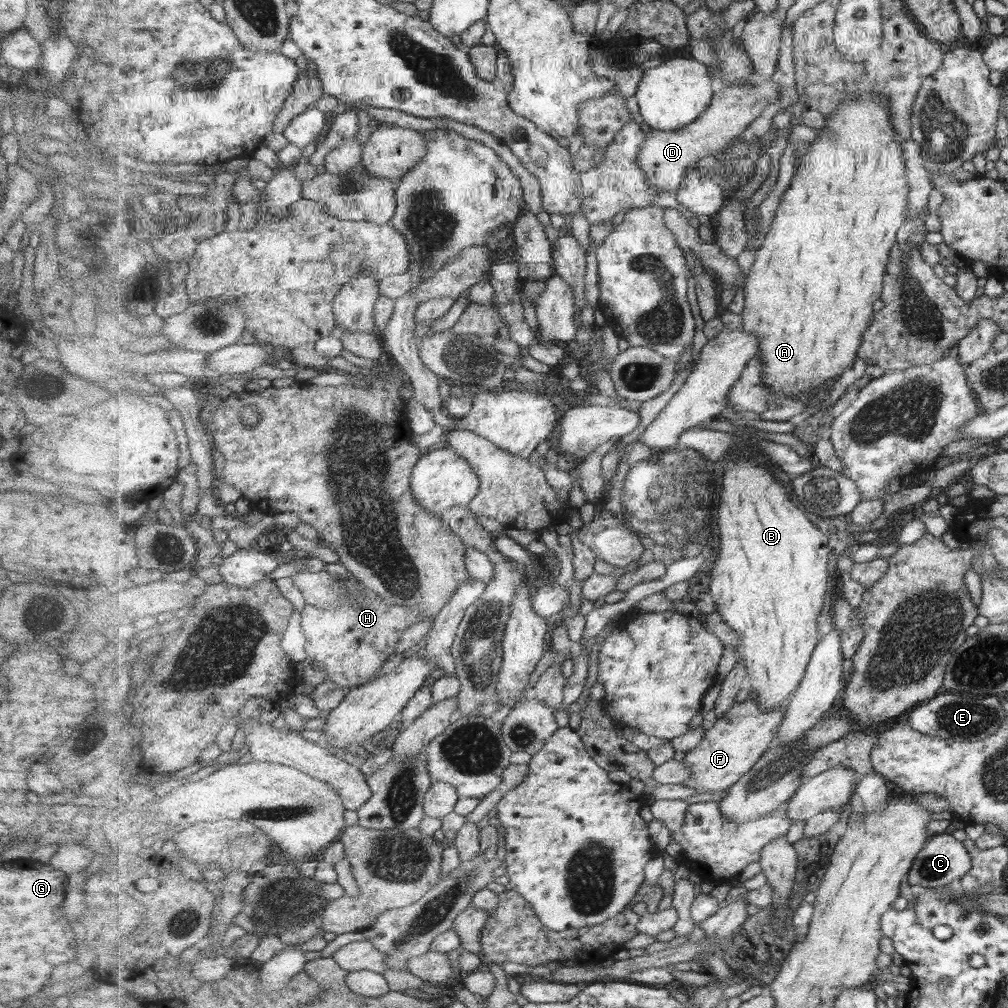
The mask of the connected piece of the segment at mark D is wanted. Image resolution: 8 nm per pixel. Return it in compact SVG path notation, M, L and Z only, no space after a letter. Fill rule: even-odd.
M772 80L766 84L718 86L718 91L709 105L695 122L676 131L654 129L647 132L647 139L639 151L639 168L645 172L645 185L657 186L659 190L673 193L686 177L690 166L699 162L703 156L720 153L733 142L736 136L743 134L745 128L761 116L769 104L779 101L778 89Z

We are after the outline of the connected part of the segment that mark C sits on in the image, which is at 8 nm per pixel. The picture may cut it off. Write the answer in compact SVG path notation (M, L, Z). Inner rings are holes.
M939 833L926 845L909 873L908 884L918 889L949 886L962 879L973 867L971 854L961 840Z

